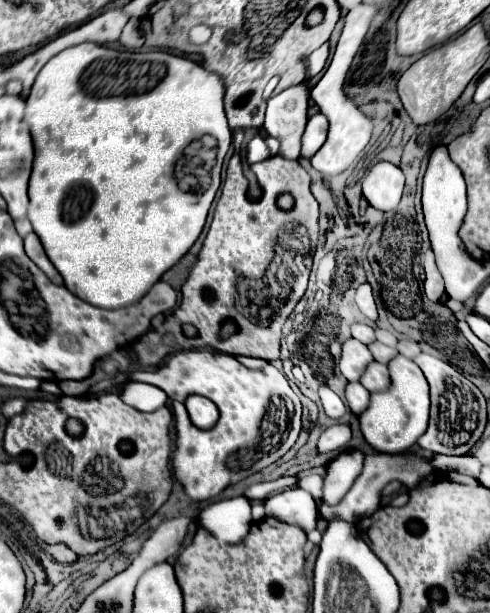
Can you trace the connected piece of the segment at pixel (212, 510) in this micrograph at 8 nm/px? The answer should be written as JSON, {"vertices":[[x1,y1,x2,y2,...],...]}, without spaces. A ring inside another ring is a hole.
{"vertices":[[246,497,224,499,208,505,200,515,200,525,224,543,240,543,252,523,250,501]]}

